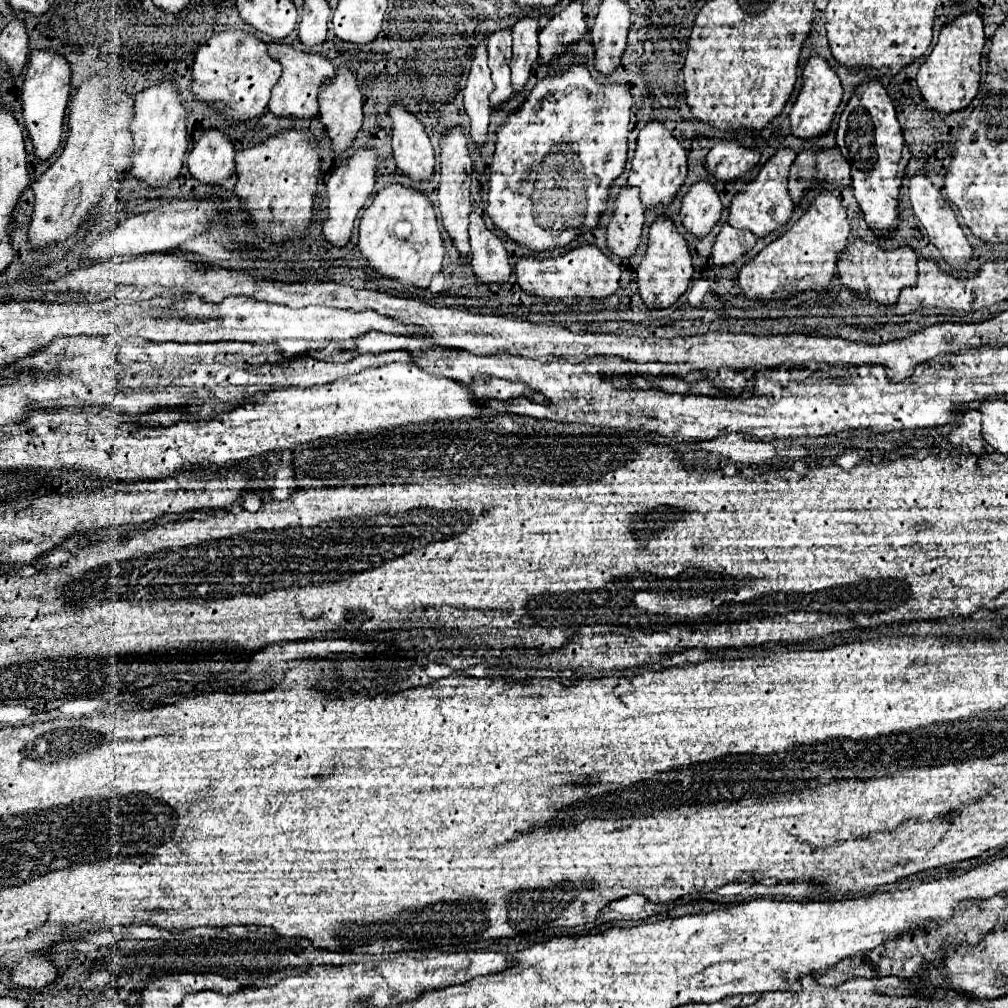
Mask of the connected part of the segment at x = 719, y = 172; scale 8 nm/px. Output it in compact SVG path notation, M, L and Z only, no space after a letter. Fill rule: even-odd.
M720 140L706 156L706 168L716 180L732 182L744 176L760 160L760 148L746 148L736 140Z

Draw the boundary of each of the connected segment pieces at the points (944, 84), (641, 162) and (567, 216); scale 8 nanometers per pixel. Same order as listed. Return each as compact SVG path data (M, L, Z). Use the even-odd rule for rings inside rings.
M976 10L960 14L950 24L944 24L938 44L918 70L916 82L928 108L938 112L952 112L966 108L978 92L980 82L980 56L984 48L984 24Z
M658 120L646 122L636 140L636 152L632 158L628 184L638 186L642 204L646 208L652 208L656 204L668 204L680 190L684 178L686 178L686 150L682 148L682 144L664 128L662 122Z
M572 62L554 76L536 82L530 96L518 110L510 112L506 122L496 128L496 150L490 164L488 206L492 222L512 240L530 250L548 250L566 246L586 230L586 208L590 208L590 228L606 210L608 188L626 166L630 134L632 94L624 84L598 84L586 62ZM556 144L570 144L574 150L560 150Z

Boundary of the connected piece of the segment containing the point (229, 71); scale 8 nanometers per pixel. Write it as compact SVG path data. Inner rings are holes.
M222 30L214 34L204 46L198 46L192 70L192 92L198 100L214 102L228 122L244 122L266 112L272 86L278 82L282 66L268 54L268 48L256 36L244 30Z

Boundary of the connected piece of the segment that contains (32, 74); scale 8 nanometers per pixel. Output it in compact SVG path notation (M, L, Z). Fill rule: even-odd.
M32 50L28 72L24 76L22 86L22 114L34 144L36 156L46 160L62 142L62 128L64 128L64 112L70 98L70 64L64 56L58 56L54 50Z

